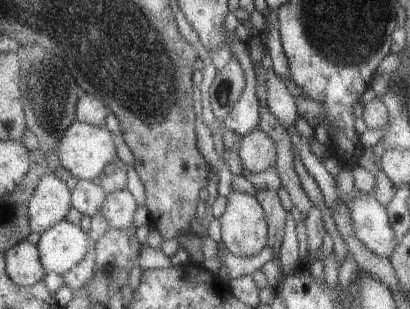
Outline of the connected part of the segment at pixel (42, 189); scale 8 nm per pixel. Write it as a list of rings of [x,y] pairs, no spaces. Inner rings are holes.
[[[55,174],[43,176],[28,204],[32,232],[42,235],[54,224],[65,220],[74,207],[73,194],[67,181]]]

